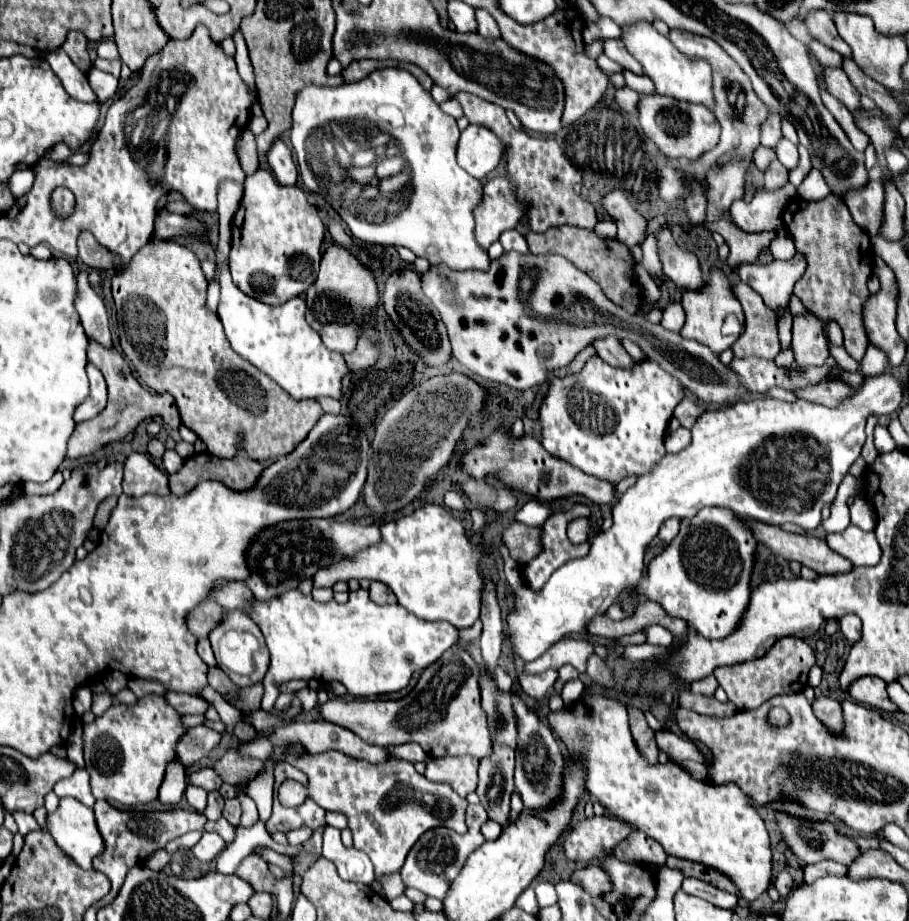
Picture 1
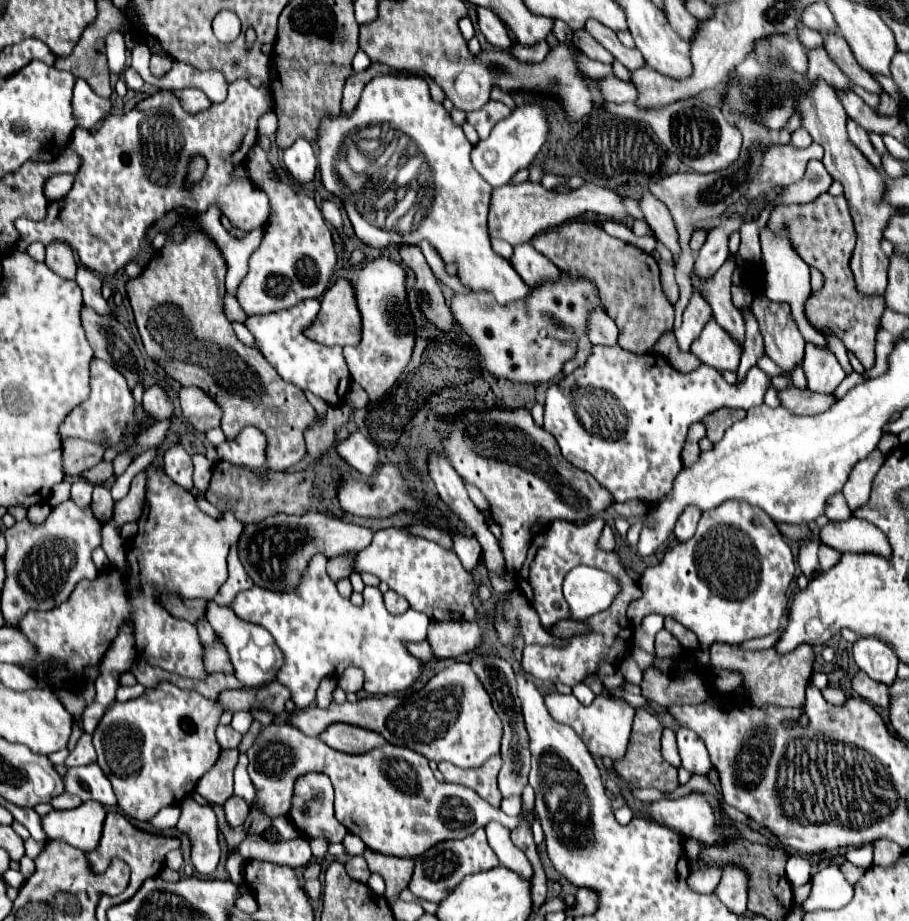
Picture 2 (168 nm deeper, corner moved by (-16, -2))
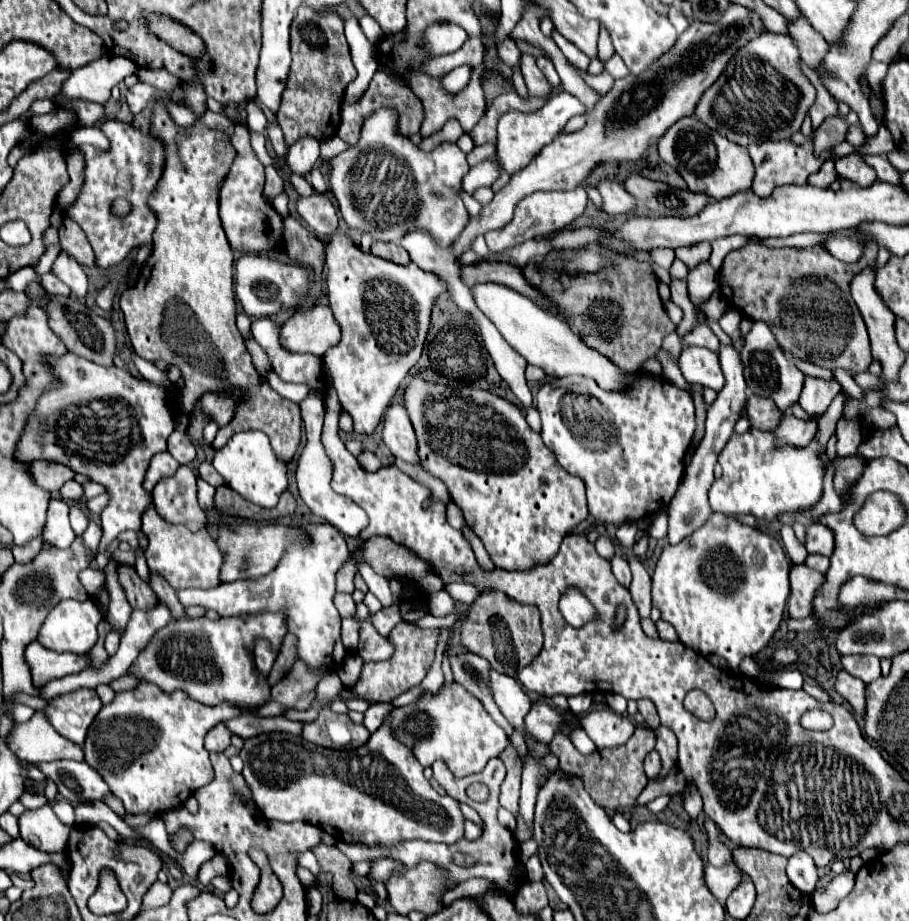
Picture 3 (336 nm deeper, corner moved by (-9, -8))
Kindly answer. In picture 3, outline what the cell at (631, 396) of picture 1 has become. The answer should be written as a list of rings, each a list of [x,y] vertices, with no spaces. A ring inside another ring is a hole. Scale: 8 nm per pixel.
[[[637,372],[641,384],[637,384],[637,388],[633,392],[605,392],[601,390],[597,384],[593,384],[593,380],[589,378],[581,378],[581,376],[567,376],[567,378],[553,378],[549,382],[545,382],[541,386],[541,390],[537,392],[537,410],[541,414],[541,424],[543,424],[543,430],[541,430],[541,438],[545,442],[547,448],[551,448],[557,456],[557,462],[573,476],[581,478],[585,482],[585,490],[587,490],[587,508],[589,508],[589,516],[593,516],[595,520],[603,522],[603,524],[613,524],[613,526],[621,526],[625,522],[637,522],[637,520],[643,520],[647,516],[651,516],[653,512],[661,512],[669,506],[673,494],[677,492],[677,486],[683,478],[683,470],[685,470],[685,464],[683,464],[683,458],[685,458],[685,452],[689,448],[689,442],[691,442],[691,436],[695,432],[695,406],[693,406],[693,398],[687,394],[687,392],[681,392],[679,388],[673,388],[673,384],[665,382],[665,380],[659,380],[659,378],[651,378],[643,372]]]

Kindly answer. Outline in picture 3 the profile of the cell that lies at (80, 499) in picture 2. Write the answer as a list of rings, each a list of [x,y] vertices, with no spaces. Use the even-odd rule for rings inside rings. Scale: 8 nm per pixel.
[[[71,506],[71,526],[77,536],[81,536],[87,530],[87,524],[89,524],[89,520],[87,520],[85,510],[79,506]]]

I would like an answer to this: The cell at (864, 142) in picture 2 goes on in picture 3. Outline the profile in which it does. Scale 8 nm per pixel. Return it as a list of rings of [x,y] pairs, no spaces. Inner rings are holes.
[[[849,154],[849,156],[837,158],[835,160],[835,170],[837,170],[839,178],[851,180],[861,188],[867,188],[877,180],[873,168],[869,168],[859,154]]]

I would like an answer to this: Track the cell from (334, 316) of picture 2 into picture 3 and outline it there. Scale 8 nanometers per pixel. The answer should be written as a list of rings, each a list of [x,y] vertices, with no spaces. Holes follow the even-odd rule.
[[[311,306],[293,314],[279,330],[279,342],[289,352],[323,356],[327,348],[337,344],[341,330],[329,312],[329,306]]]

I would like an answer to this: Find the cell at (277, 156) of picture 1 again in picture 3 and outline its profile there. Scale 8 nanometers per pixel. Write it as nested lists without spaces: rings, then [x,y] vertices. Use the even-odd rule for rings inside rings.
[[[305,136],[305,138],[299,138],[291,148],[289,148],[289,154],[287,154],[287,168],[293,172],[293,174],[301,174],[305,176],[307,172],[311,172],[313,164],[317,162],[319,158],[319,142],[311,136]]]

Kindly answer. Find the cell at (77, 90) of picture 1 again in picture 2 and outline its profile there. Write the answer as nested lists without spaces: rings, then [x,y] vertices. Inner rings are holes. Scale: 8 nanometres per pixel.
[[[78,78],[74,84],[72,102],[76,108],[76,122],[80,122],[80,128],[88,130],[98,126],[100,120],[112,110],[112,102],[94,94],[94,90],[82,78]]]

